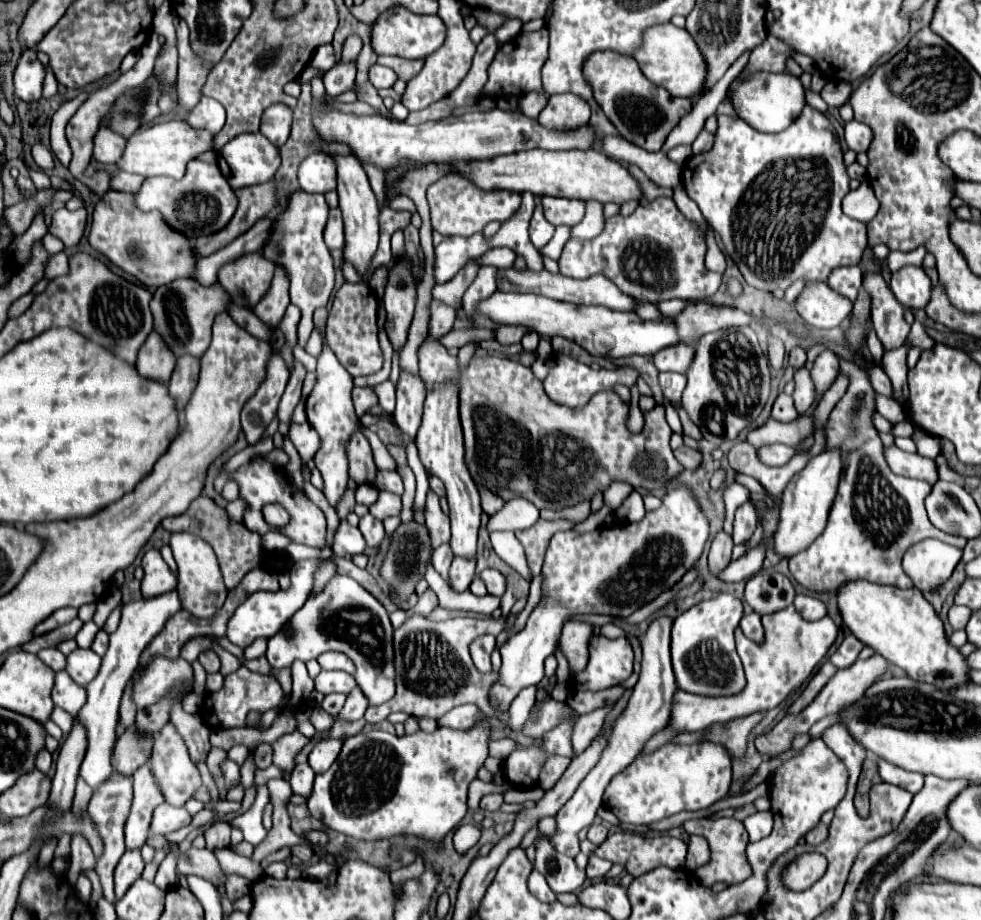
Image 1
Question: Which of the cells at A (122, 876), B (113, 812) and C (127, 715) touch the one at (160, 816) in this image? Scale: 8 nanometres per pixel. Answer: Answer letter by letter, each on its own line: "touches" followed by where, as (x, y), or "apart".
A: apart
B: apart
C: apart

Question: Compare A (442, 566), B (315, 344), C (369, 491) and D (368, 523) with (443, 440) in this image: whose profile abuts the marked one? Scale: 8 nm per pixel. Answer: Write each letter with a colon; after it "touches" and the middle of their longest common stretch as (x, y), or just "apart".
A: touches (451, 549)
B: apart
C: apart
D: apart

